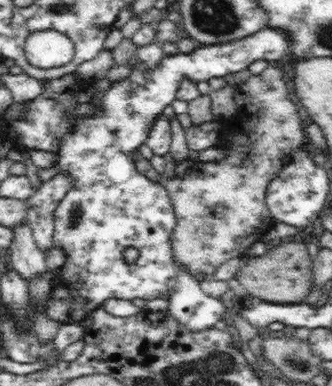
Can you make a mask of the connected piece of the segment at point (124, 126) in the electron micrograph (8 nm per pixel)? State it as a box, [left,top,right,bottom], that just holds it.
[43,27,291,324]

